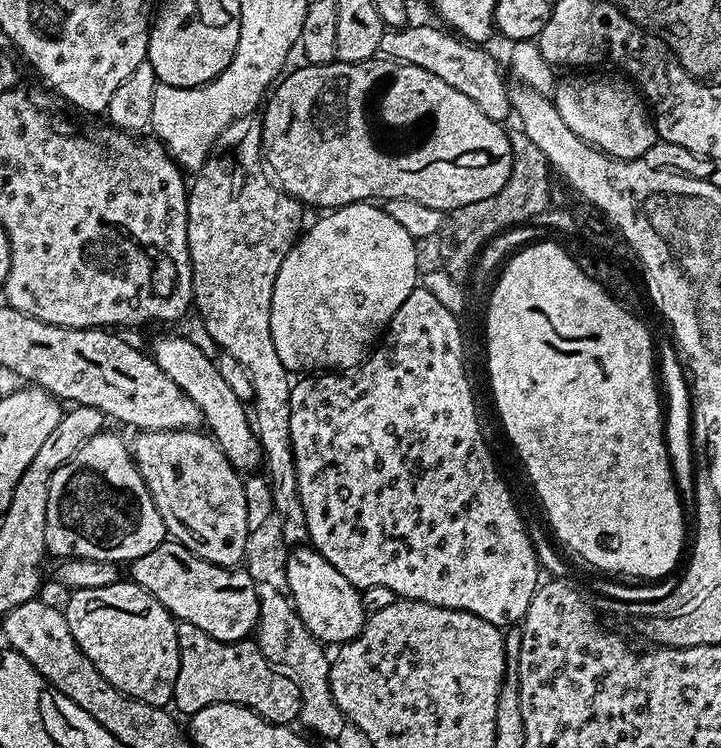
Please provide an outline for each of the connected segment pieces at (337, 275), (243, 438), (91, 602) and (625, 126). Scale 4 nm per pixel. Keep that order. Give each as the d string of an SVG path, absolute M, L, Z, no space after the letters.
M372 202L347 204L344 208L337 208L321 216L324 217L309 232L307 229L288 251L282 262L282 270L278 270L278 278L274 282L270 330L274 338L274 350L278 350L278 358L282 358L282 366L292 374L323 374L329 370L356 368L364 363L370 349L381 339L382 333L387 329L390 318L394 318L398 306L402 306L402 302L406 302L406 298L410 298L410 294L418 286L417 241L413 240L410 234L406 234L406 230L402 230L402 226L398 226L398 222L394 222L394 218L390 218L390 214L386 214L383 207Z
M165 334L160 336L152 344L150 355L155 360L156 365L166 374L181 390L198 406L203 423L208 424L207 431L210 433L216 444L224 451L226 458L235 465L238 470L256 470L262 464L262 451L260 438L256 434L253 421L250 419L250 412L246 409L245 401L230 390L230 386L218 374L216 360L211 356L202 354L194 342L190 342L185 337Z
M117 582L110 586L102 586L98 590L75 589L71 593L68 605L63 605L62 611L66 622L70 626L70 634L74 634L74 642L82 650L90 662L119 692L124 692L136 700L152 704L155 708L162 708L172 704L174 682L178 678L180 665L180 647L176 637L177 621L171 612L158 602L158 598L151 596L139 583L123 584Z
M572 74L569 80L561 79L555 87L554 103L558 114L562 114L562 122L578 134L587 144L599 148L607 156L617 160L639 160L647 157L652 143L657 143L656 126L650 115L649 105L638 91L631 79L619 80L616 76L584 76L588 74Z

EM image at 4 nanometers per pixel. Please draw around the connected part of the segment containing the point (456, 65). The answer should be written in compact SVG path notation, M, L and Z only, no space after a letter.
M416 24L402 28L388 28L382 34L379 55L387 58L389 61L397 60L410 66L418 66L421 72L434 74L436 80L446 82L454 90L458 90L460 96L465 96L476 111L482 113L485 120L494 120L504 122L507 116L512 112L512 98L510 95L510 84L504 81L504 72L500 69L500 64L487 51L484 46L469 44L466 40L461 40L459 36L443 27L435 28L432 24Z

